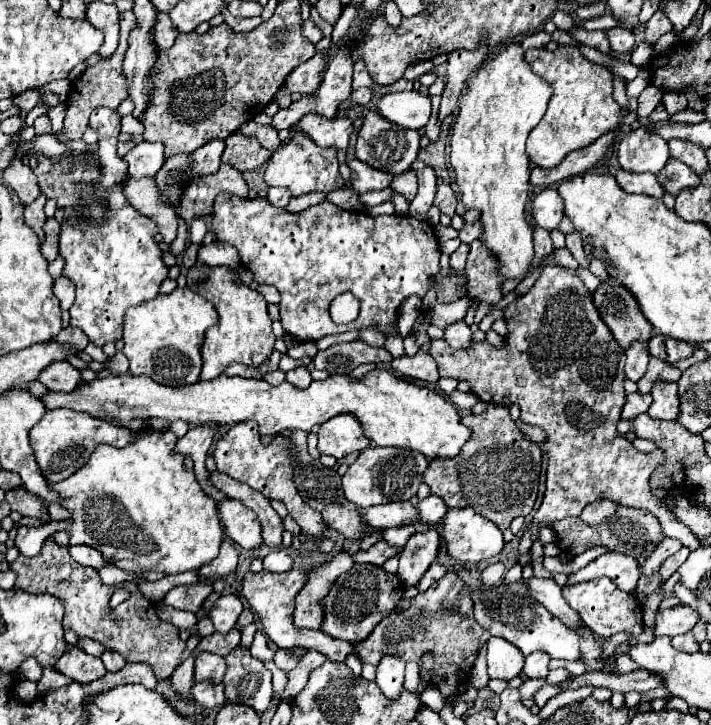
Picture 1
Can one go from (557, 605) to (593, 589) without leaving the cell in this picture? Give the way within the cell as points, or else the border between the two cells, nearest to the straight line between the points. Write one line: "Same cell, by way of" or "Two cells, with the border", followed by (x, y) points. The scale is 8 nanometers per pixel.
Two cells, with the border (562, 587), (564, 600), (578, 612), (587, 629)

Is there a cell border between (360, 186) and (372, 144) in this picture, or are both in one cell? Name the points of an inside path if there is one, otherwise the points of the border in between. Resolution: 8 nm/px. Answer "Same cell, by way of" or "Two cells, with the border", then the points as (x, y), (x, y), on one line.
Two cells, with the border (355, 157), (376, 170), (393, 175)

